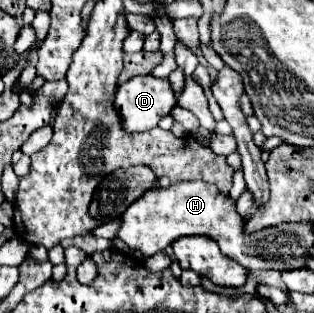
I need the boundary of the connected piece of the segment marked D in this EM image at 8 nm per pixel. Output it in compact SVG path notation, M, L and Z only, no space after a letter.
M153 75L133 77L119 85L115 93L115 107L129 133L157 127L157 123L171 113L173 105L175 95L169 79L157 79Z

